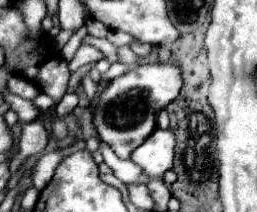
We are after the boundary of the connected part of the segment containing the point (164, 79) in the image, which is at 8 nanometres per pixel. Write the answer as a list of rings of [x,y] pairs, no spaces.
[[[175,62],[135,66],[125,76],[111,80],[111,84],[101,92],[101,96],[93,104],[93,126],[97,130],[99,140],[111,144],[115,154],[121,160],[127,160],[131,152],[141,146],[141,142],[145,142],[145,138],[155,130],[157,112],[179,96],[181,86],[181,68],[175,66]]]

